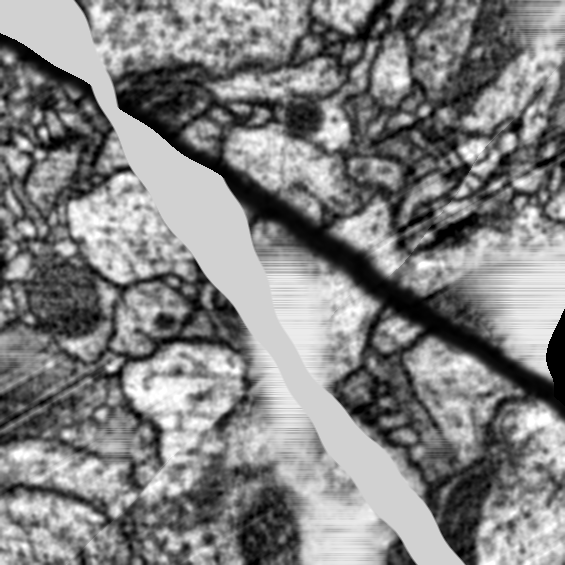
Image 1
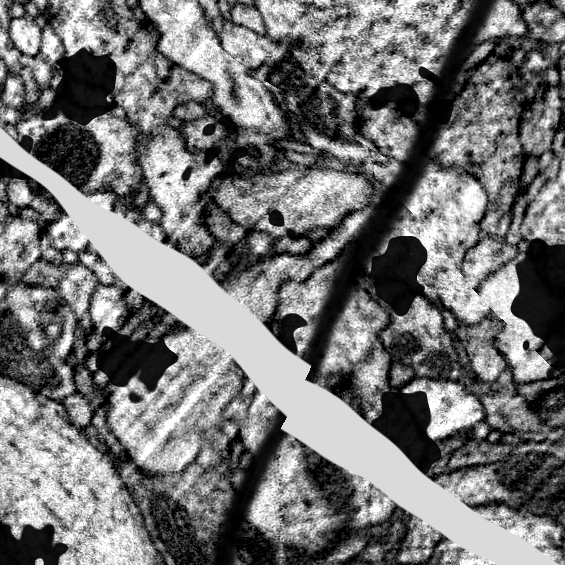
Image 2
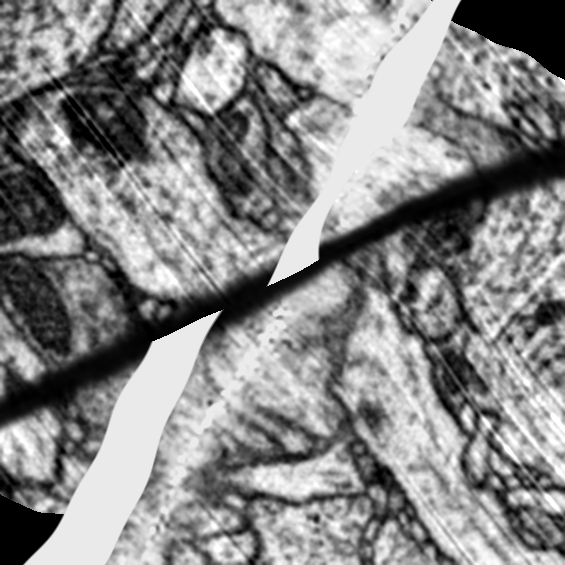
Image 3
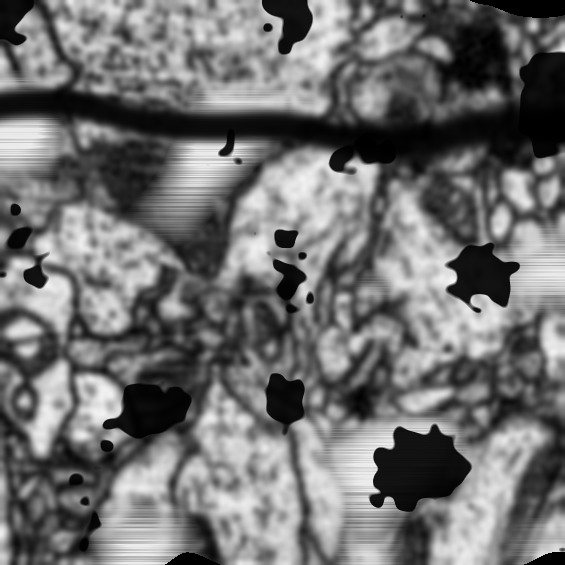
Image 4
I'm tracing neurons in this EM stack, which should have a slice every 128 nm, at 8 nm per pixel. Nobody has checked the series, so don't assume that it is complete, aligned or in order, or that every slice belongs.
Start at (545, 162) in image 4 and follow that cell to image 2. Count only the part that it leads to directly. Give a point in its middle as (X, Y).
(27, 336)

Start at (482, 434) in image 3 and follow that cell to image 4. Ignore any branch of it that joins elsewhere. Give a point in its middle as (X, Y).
(394, 34)

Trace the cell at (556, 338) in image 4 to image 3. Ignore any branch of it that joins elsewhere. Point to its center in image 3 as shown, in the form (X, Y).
(334, 471)

